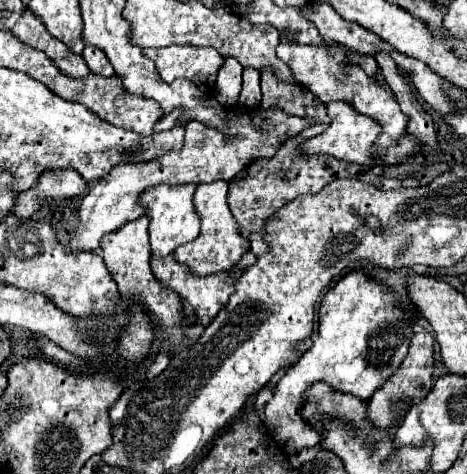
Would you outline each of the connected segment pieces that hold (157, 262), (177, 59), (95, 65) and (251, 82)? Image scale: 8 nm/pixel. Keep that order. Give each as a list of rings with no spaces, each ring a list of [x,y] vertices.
[[[164,256],[164,258],[150,258],[150,266],[152,266],[152,272],[154,276],[158,278],[158,282],[162,284],[162,288],[166,290],[172,290],[176,292],[182,300],[186,300],[192,308],[194,308],[194,314],[198,318],[214,318],[230,300],[232,292],[234,292],[234,278],[236,276],[230,276],[228,272],[214,272],[210,276],[194,276],[190,274],[190,270],[186,270],[184,266],[180,266],[172,256]]]
[[[166,46],[166,48],[144,48],[160,76],[168,82],[176,78],[188,78],[204,94],[212,94],[216,88],[216,74],[224,64],[224,58],[214,48],[194,46]]]
[[[86,46],[84,52],[82,52],[82,56],[84,56],[90,72],[94,72],[94,74],[98,74],[98,76],[112,76],[112,74],[114,74],[114,68],[108,64],[106,54],[100,52],[98,48]]]
[[[244,68],[244,86],[242,86],[238,104],[252,110],[260,106],[260,72],[258,70]]]

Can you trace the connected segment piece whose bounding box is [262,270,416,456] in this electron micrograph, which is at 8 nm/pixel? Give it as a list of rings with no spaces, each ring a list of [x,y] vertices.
[[[360,270],[346,274],[326,292],[320,306],[318,332],[312,336],[312,348],[308,348],[302,358],[278,380],[272,388],[272,400],[264,406],[262,424],[270,436],[282,444],[286,456],[312,448],[324,438],[324,430],[318,432],[302,418],[306,390],[316,382],[326,382],[336,392],[352,394],[368,402],[370,396],[402,364],[414,336],[414,320],[416,316],[408,312],[386,286],[370,280]]]

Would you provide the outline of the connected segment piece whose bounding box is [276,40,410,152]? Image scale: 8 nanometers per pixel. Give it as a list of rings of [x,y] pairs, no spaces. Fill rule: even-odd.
[[[286,40],[286,44],[284,42],[278,44],[276,54],[290,66],[296,80],[302,86],[306,86],[312,94],[316,94],[324,104],[342,100],[342,102],[348,102],[350,106],[354,106],[354,102],[356,102],[356,112],[376,120],[382,126],[382,134],[374,142],[378,152],[392,148],[396,144],[396,140],[406,132],[410,118],[400,110],[398,102],[394,100],[394,94],[390,90],[386,90],[384,86],[376,84],[372,78],[368,78],[360,66],[348,64],[342,46],[332,44],[330,48],[316,48],[316,46],[300,46],[300,44]]]

